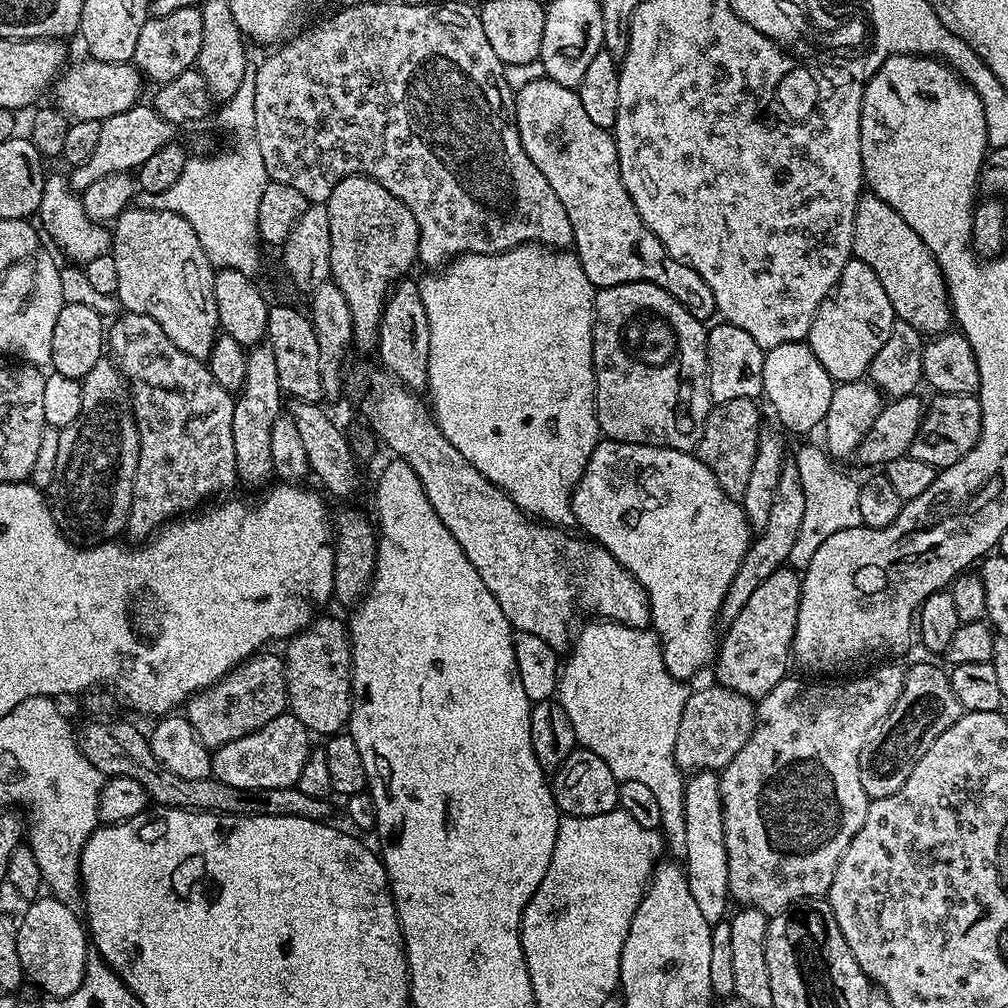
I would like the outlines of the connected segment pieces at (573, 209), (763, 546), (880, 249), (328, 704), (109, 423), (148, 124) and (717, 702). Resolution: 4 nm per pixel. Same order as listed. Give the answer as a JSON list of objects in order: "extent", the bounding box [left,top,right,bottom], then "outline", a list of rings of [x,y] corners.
[{"extent":[515,78,716,321],"outline":[[[545,78],[522,86],[515,93],[515,97],[516,125],[522,138],[522,146],[530,162],[534,162],[538,170],[542,170],[554,194],[558,194],[558,202],[562,202],[566,218],[570,218],[572,244],[576,257],[582,262],[582,270],[586,270],[586,278],[590,278],[593,288],[599,290],[645,280],[647,284],[666,290],[666,294],[676,299],[694,318],[703,321],[710,318],[710,314],[716,311],[714,290],[710,290],[710,286],[706,286],[706,282],[702,282],[700,275],[690,266],[673,258],[662,246],[658,237],[642,222],[622,182],[613,133],[607,128],[596,125],[588,117],[580,101],[579,91]]]},{"extent":[718,459,806,626],"outline":[[[795,459],[783,461],[783,468],[778,478],[774,503],[770,506],[770,519],[766,521],[766,530],[762,530],[749,543],[748,552],[738,566],[738,574],[734,574],[734,582],[730,582],[730,590],[726,590],[726,598],[720,607],[718,617],[721,625],[727,626],[742,614],[742,606],[774,570],[785,567],[790,558],[790,550],[794,550],[794,541],[798,538],[798,530],[802,526],[802,513],[806,510],[806,494],[800,481],[800,466]]]},{"extent":[852,195,953,338],"outline":[[[861,195],[856,203],[852,255],[878,274],[878,282],[882,282],[882,290],[886,290],[886,298],[890,298],[899,319],[910,322],[910,326],[928,338],[935,338],[953,327],[952,301],[948,299],[948,283],[939,262],[932,257],[926,242],[922,242],[922,238],[906,226],[904,219],[877,196]]]},{"extent":[282,616,352,734],"outline":[[[324,616],[313,619],[310,624],[303,630],[296,633],[287,641],[288,653],[283,653],[282,659],[284,661],[284,678],[286,682],[286,690],[288,691],[288,708],[291,715],[297,716],[308,729],[309,733],[316,734],[316,732],[324,732],[323,734],[336,734],[341,731],[347,725],[348,715],[352,712],[352,645],[350,643],[350,637],[346,631],[346,624],[343,619],[331,620],[330,617]]]},{"extent":[46,408,140,546],"outline":[[[92,408],[81,415],[79,420],[75,420],[70,426],[59,429],[58,454],[54,462],[54,474],[52,475],[52,484],[46,489],[46,499],[52,510],[52,517],[58,529],[65,540],[76,546],[99,546],[115,541],[119,532],[123,533],[128,527],[128,515],[132,509],[132,491],[134,490],[134,478],[136,477],[136,467],[138,466],[138,454],[140,453],[140,435],[136,430],[136,424],[133,417],[127,411],[120,408]]]},{"extent":[70,102,173,194],"outline":[[[137,102],[133,108],[122,114],[114,114],[102,123],[102,134],[98,137],[98,147],[85,164],[71,169],[70,188],[73,193],[83,194],[98,178],[113,176],[118,172],[139,169],[159,148],[173,139],[173,125],[167,124],[147,103]]]},{"extent":[674,686,754,774],"outline":[[[711,686],[693,691],[688,697],[686,706],[682,710],[682,722],[678,722],[678,738],[674,746],[676,766],[684,774],[700,772],[716,772],[722,770],[742,750],[754,727],[754,708],[747,699],[741,698],[727,688]]]}]

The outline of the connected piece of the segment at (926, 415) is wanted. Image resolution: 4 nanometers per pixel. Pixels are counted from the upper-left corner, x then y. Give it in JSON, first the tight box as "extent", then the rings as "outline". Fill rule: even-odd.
{"extent":[907,394,982,470],"outline":[[[936,394],[933,397],[929,404],[927,401],[926,407],[923,409],[920,425],[917,428],[917,433],[914,434],[914,440],[908,446],[907,455],[913,456],[918,462],[926,462],[932,468],[939,470],[954,466],[954,462],[958,462],[962,458],[966,458],[966,454],[970,454],[970,450],[978,442],[982,430],[982,410],[980,409],[980,401],[975,395]]]}

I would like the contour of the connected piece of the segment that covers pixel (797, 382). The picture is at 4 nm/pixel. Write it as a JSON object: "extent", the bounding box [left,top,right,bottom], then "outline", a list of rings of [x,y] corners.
{"extent":[763,343,834,432],"outline":[[[807,343],[783,344],[769,348],[764,353],[763,395],[768,396],[776,416],[792,432],[808,432],[825,423],[825,416],[832,405],[834,381]]]}

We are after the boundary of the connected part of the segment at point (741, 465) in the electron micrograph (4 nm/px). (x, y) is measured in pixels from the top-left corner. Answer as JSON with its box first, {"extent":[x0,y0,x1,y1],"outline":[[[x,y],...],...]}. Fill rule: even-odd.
{"extent":[695,396,762,502],"outline":[[[751,396],[730,398],[730,402],[717,404],[708,412],[702,426],[702,438],[695,448],[695,455],[712,471],[718,486],[737,502],[743,501],[746,485],[750,482],[750,470],[754,470],[754,458],[758,450],[758,438],[762,431],[760,408]]]}

